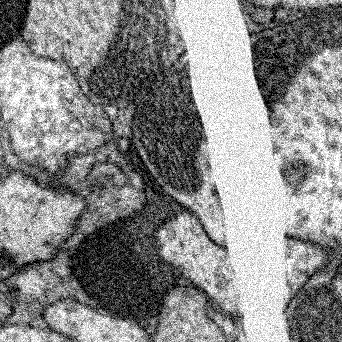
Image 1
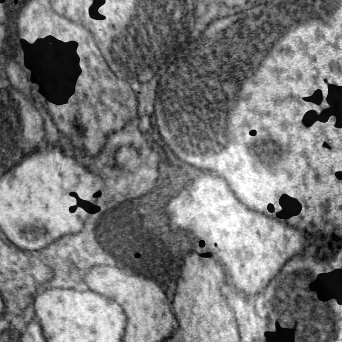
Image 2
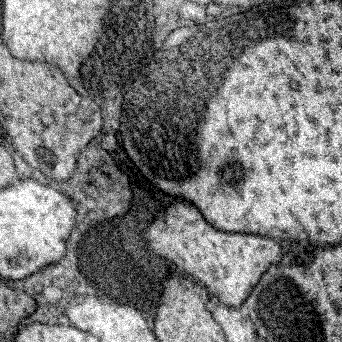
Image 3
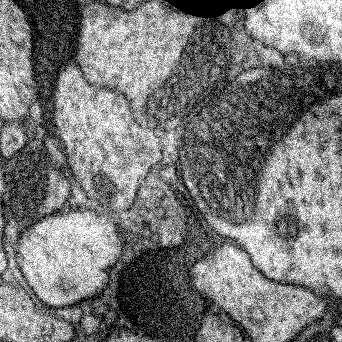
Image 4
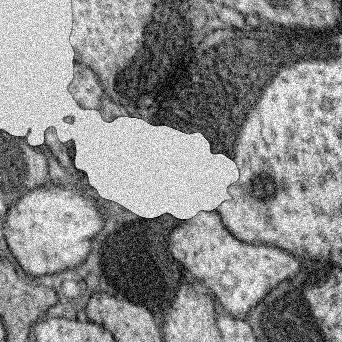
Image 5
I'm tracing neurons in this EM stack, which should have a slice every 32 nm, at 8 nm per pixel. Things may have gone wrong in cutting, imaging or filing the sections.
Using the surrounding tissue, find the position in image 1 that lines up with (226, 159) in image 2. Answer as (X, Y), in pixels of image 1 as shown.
(200, 201)

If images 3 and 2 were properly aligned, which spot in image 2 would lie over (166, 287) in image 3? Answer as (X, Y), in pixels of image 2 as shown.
(188, 264)

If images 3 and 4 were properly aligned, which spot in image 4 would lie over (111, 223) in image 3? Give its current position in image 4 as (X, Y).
(161, 255)

